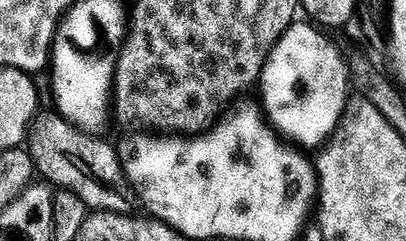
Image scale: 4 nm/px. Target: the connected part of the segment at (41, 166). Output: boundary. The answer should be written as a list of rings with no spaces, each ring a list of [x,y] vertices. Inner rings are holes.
[[[37,113],[29,125],[26,136],[26,150],[31,154],[37,173],[51,185],[59,189],[69,190],[82,199],[87,209],[97,212],[117,212],[125,214],[129,211],[125,198],[111,185],[103,184],[94,177],[88,164],[98,152],[108,154],[109,141],[81,132],[76,126],[70,124],[61,115]],[[88,150],[88,154],[84,154]],[[90,158],[90,160],[84,160]]]

